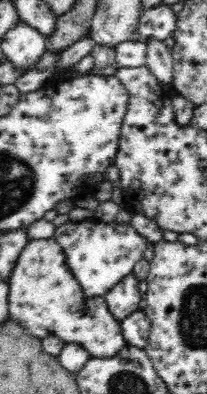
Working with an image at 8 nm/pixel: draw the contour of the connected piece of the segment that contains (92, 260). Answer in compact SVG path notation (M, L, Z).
M69 220L56 228L53 237L64 250L72 276L78 280L80 288L88 297L106 295L117 283L132 274L136 262L143 258L143 251L150 245L131 224L116 220Z

